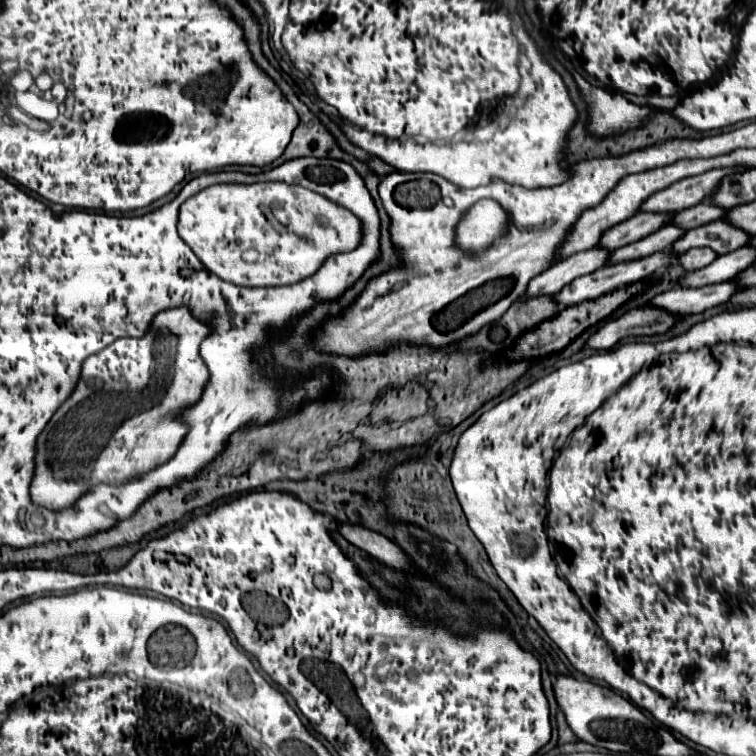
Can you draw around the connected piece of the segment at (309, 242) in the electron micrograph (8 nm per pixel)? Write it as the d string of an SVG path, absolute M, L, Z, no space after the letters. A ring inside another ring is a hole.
M283 182L261 184L215 184L191 196L179 210L179 236L191 246L207 270L239 286L285 286L295 284L319 270L331 254L351 252L363 238L359 218L337 202Z

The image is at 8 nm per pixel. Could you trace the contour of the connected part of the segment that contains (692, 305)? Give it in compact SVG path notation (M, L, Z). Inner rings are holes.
M737 280L717 282L703 288L673 288L653 298L653 306L661 306L675 314L701 314L709 308L729 302L739 292Z

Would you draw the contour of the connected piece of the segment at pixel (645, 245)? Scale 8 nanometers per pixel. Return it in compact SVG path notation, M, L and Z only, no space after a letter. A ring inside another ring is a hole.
M667 224L667 226L659 228L657 232L633 242L633 244L627 244L623 248L613 250L611 256L609 256L609 264L617 264L617 262L623 262L623 260L637 260L637 258L645 258L645 256L651 256L651 254L661 252L661 250L667 250L683 234L685 234L683 228Z

